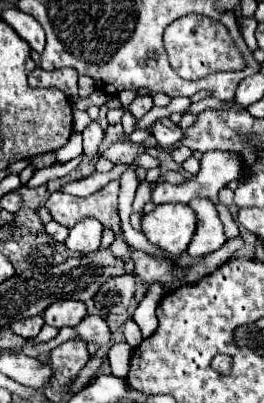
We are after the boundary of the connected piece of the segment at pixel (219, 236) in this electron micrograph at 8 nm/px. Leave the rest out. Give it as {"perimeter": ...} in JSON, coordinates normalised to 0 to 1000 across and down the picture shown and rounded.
{"perimeter":[[[727,494],[712,509],[735,519],[750,538],[742,578],[705,618],[712,633],[773,638],[803,623],[826,623],[856,603],[856,583],[848,583],[848,558],[826,538],[811,504],[795,494]]]}

